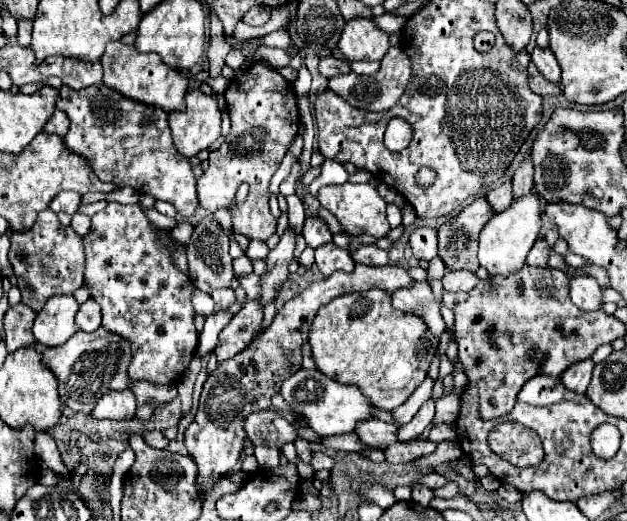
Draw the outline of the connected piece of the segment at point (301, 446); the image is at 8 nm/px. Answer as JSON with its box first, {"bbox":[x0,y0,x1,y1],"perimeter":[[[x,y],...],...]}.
{"bbox":[294,439,312,463],"perimeter":[[[296,439],[294,445],[296,445],[296,453],[298,453],[298,457],[300,457],[304,463],[310,463],[310,459],[312,459],[310,443],[308,443],[306,439]]]}

